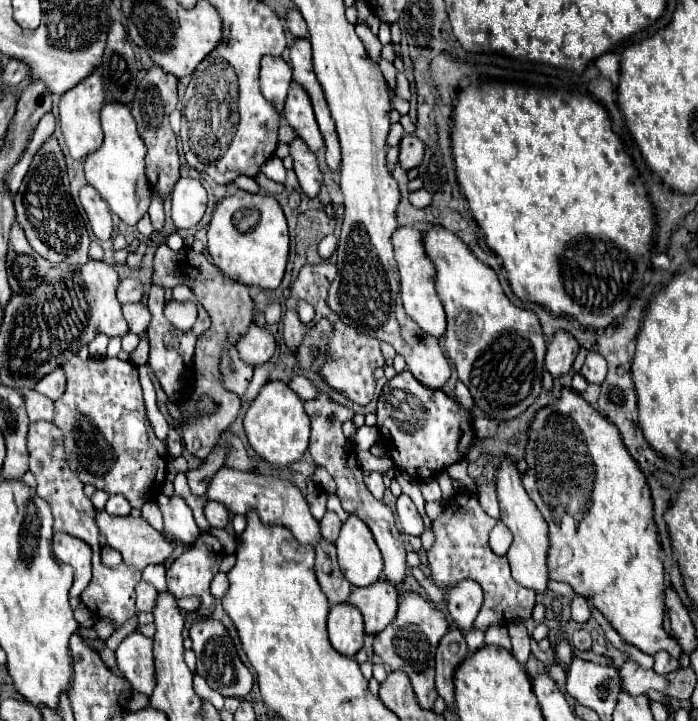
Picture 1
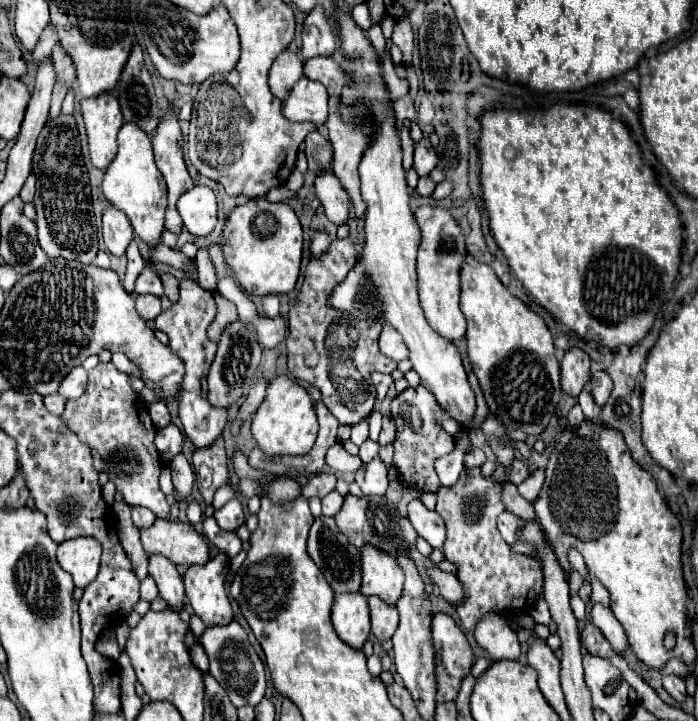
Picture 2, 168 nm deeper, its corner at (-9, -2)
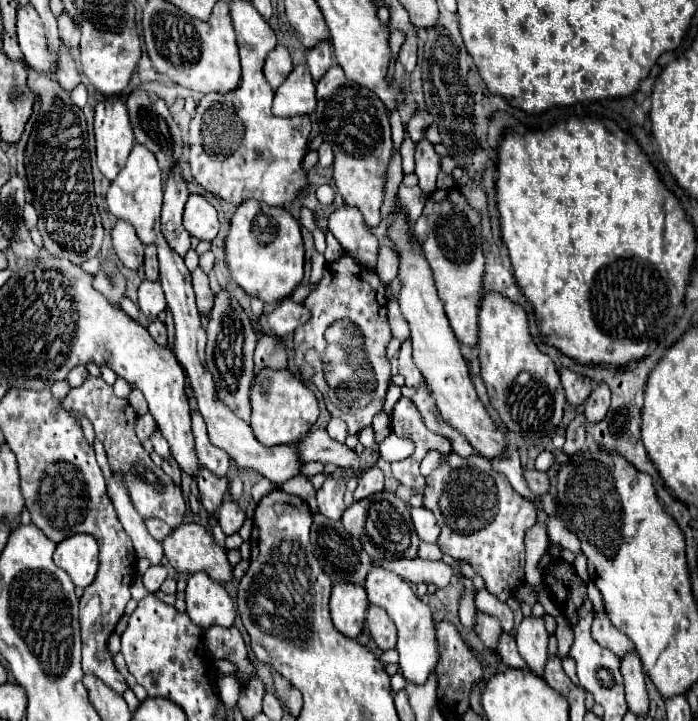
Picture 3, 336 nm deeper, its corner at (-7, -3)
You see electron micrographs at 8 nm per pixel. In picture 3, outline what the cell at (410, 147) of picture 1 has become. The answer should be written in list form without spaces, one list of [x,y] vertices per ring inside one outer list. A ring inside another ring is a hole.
[[[422,138],[416,144],[416,176],[418,176],[418,186],[430,194],[436,190],[436,176],[440,172],[440,156],[436,154],[434,146]]]

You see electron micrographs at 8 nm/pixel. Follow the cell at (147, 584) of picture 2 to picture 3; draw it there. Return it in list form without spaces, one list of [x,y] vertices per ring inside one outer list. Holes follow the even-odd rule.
[[[164,564],[150,566],[150,568],[146,570],[146,574],[142,576],[142,578],[144,578],[144,586],[148,588],[148,592],[156,592],[156,590],[162,586],[162,582],[166,580],[166,574],[168,574],[168,570],[166,570]]]

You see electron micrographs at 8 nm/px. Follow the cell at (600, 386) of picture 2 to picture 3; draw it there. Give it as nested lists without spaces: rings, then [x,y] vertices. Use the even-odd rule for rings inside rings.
[[[598,384],[584,404],[584,416],[590,424],[600,422],[610,408],[610,390],[606,384]]]

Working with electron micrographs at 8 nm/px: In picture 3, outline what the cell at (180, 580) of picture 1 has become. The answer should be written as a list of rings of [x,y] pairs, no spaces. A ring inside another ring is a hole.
[[[196,572],[186,584],[186,608],[194,624],[204,630],[210,626],[232,626],[236,610],[232,598],[222,584],[210,580],[204,572]]]

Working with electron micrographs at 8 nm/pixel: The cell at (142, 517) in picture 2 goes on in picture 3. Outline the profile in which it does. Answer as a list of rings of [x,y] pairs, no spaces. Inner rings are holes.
[[[156,518],[146,520],[146,526],[148,526],[148,532],[152,534],[152,538],[156,538],[158,542],[162,542],[162,538],[166,538],[166,536],[170,536],[170,534],[174,532],[174,528],[172,528],[172,526],[168,526],[166,522],[156,520]]]

